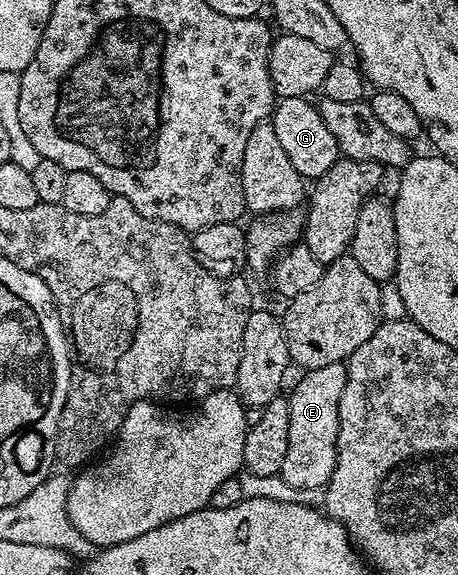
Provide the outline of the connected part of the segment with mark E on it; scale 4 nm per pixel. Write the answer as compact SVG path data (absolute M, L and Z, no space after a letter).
M335 363L334 365L322 365L322 369L314 369L313 371L304 371L301 374L301 379L297 381L296 388L293 389L292 395L287 396L288 408L290 409L290 445L286 445L286 457L282 460L282 469L280 476L282 481L286 481L286 485L294 485L294 489L310 489L314 492L319 492L321 489L328 486L330 477L334 473L336 465L336 442L338 441L338 407L342 401L342 391L346 389L346 373L347 366L344 363Z

